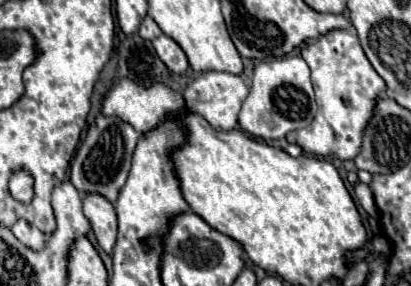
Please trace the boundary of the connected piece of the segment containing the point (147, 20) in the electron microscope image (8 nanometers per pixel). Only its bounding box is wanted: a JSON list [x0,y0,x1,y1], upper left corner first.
[138,17,162,41]

